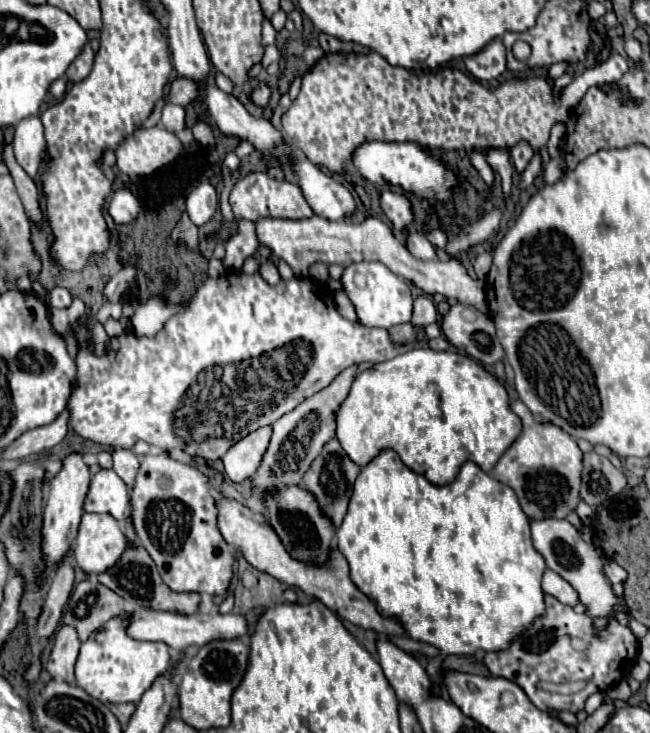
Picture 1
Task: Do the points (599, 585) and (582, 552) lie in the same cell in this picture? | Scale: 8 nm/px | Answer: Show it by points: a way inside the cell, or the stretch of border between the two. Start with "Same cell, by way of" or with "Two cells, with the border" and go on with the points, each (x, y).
Same cell, by way of (588, 568)

